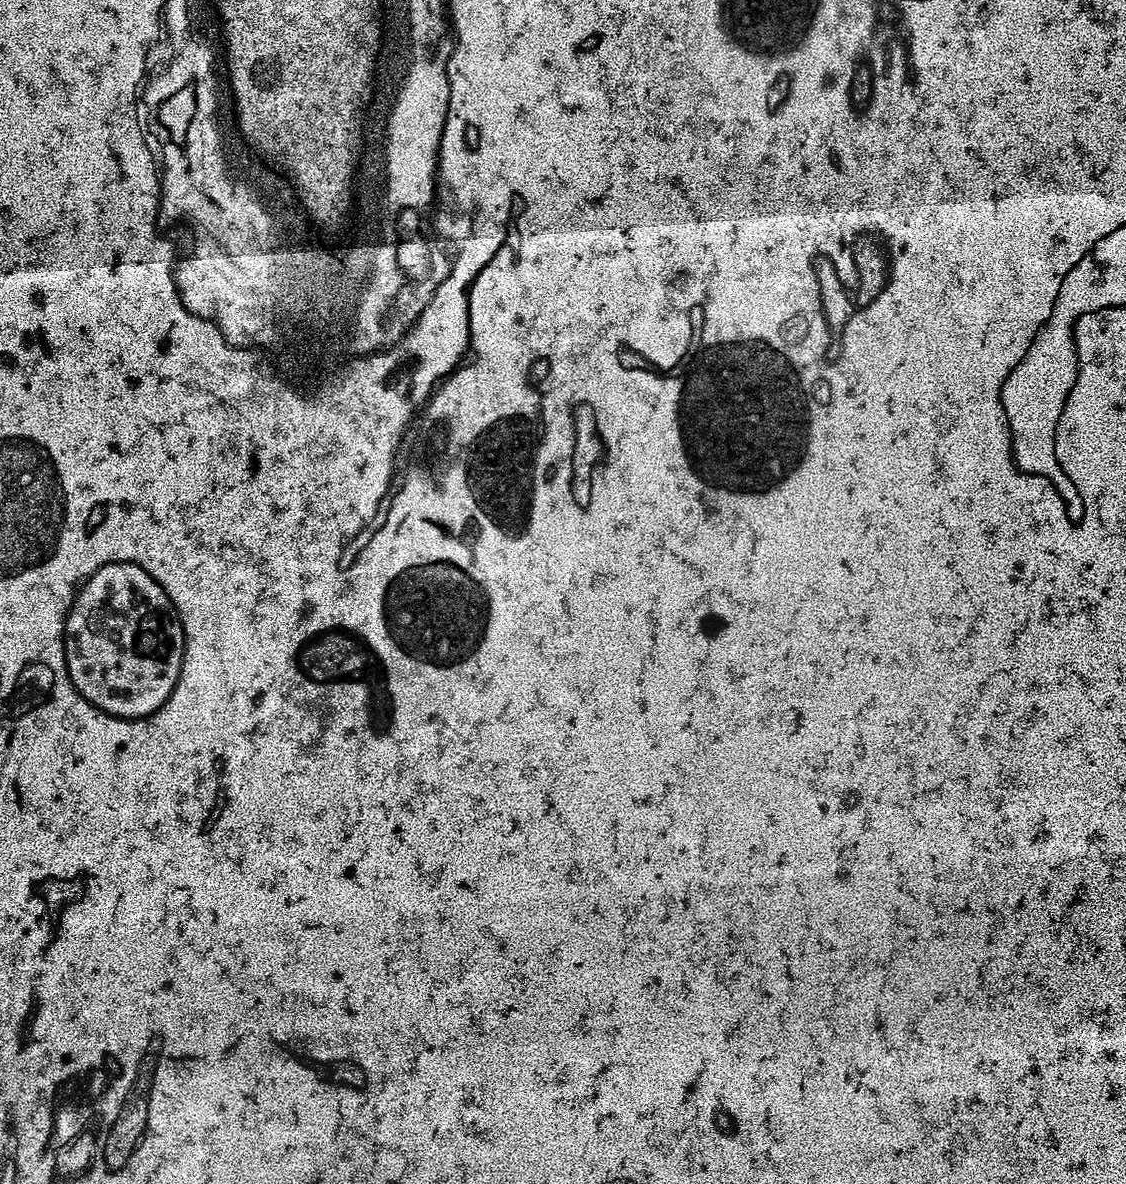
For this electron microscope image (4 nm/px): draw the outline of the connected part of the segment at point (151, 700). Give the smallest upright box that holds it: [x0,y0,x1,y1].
[68,564,182,720]

